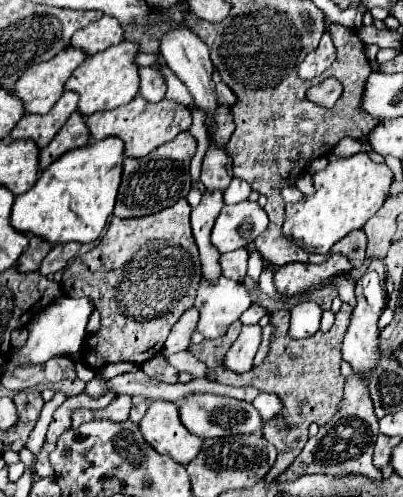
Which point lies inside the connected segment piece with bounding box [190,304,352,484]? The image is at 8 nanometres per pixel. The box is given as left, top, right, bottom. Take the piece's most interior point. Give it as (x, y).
(305, 373)

